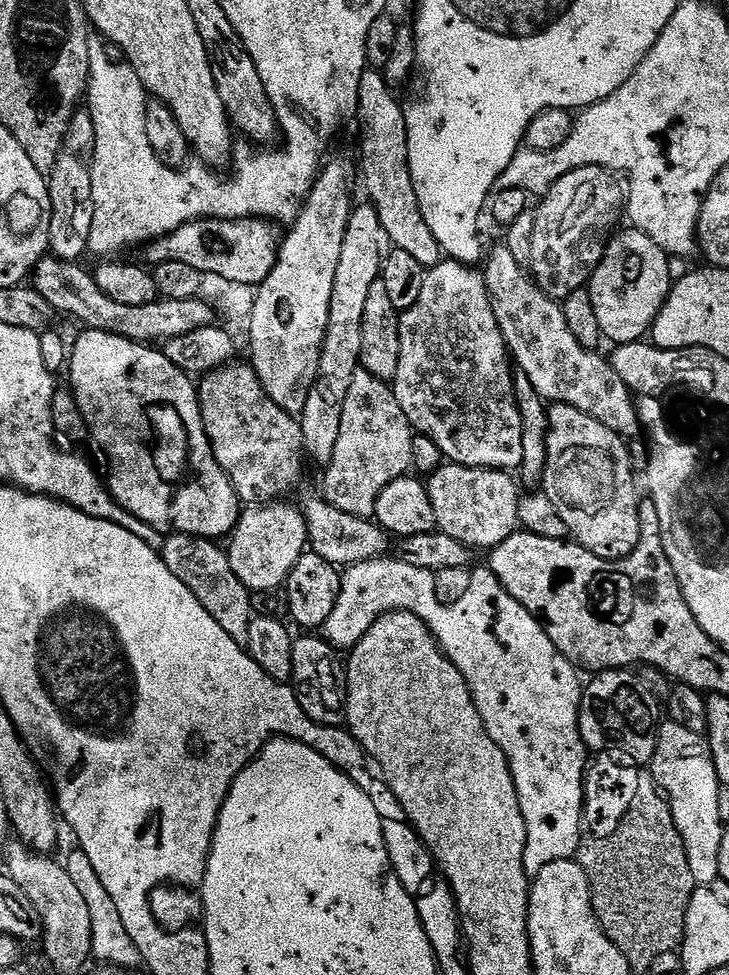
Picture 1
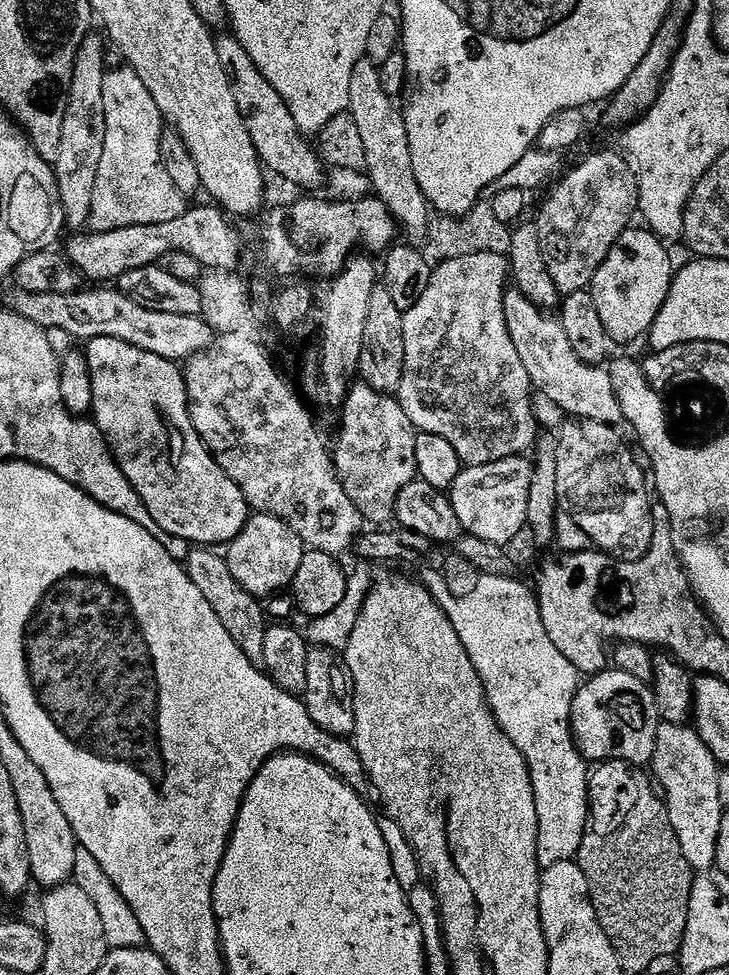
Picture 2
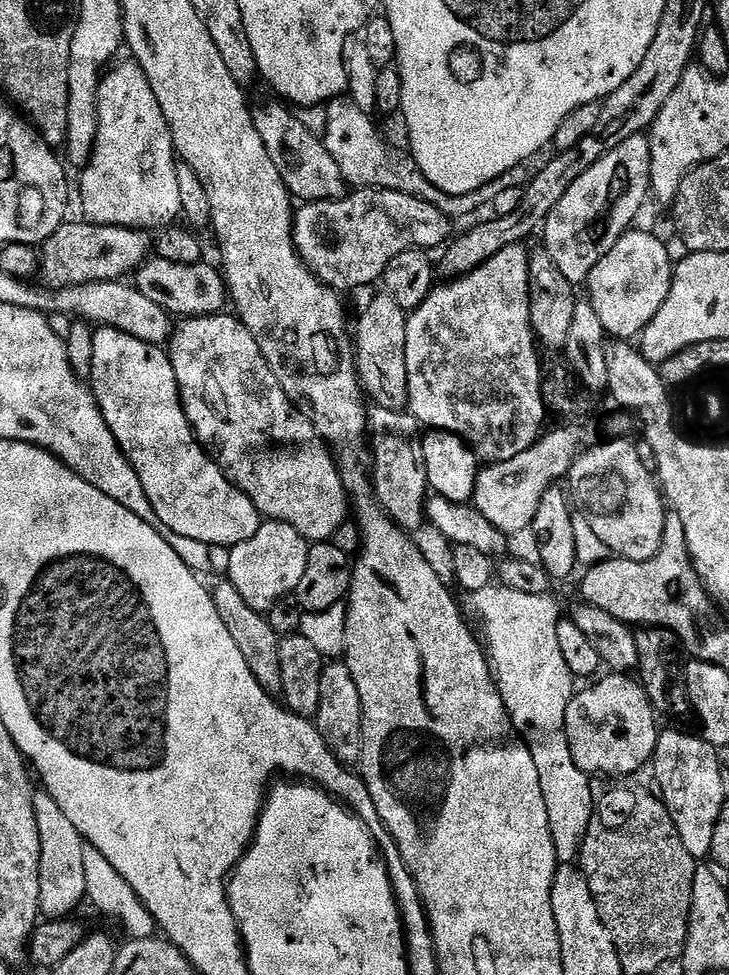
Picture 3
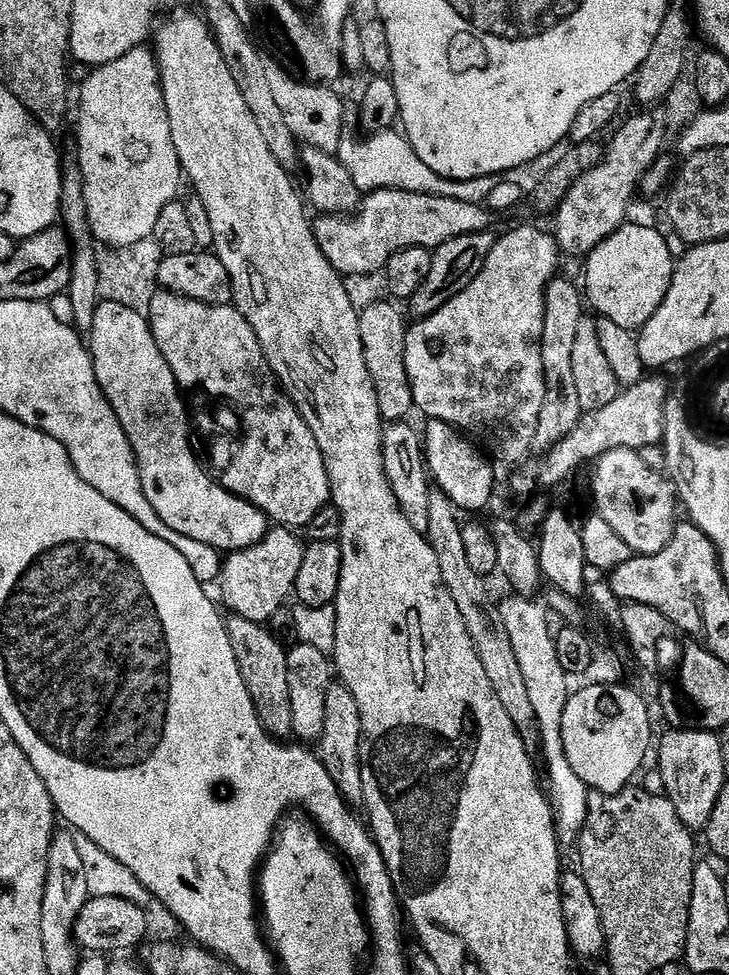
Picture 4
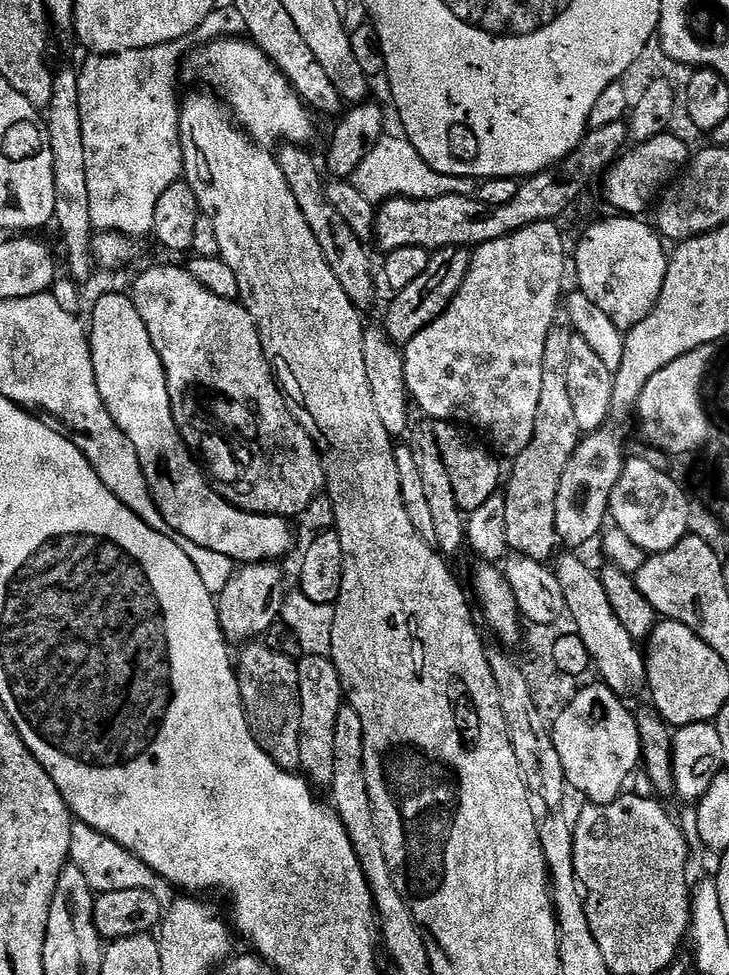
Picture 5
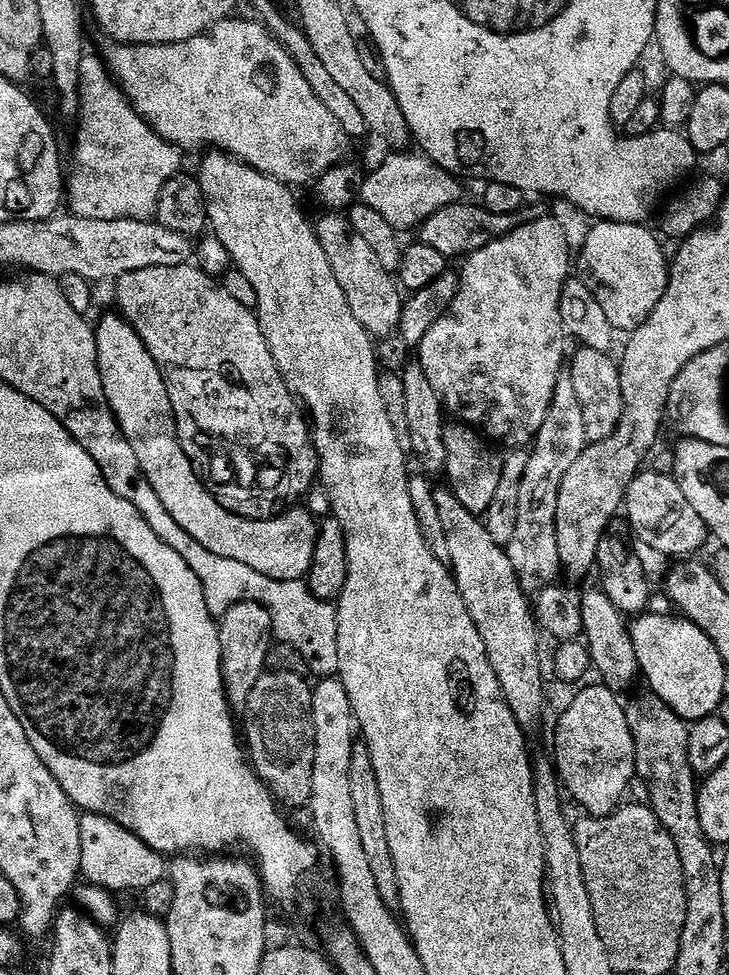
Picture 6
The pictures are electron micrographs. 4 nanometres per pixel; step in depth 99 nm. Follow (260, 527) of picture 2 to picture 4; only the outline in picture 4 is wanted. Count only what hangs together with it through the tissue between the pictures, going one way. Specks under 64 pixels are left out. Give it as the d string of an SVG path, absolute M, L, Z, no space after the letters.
M283 526L273 527L262 542L250 548L243 548L241 552L233 552L223 561L222 583L224 582L224 604L233 616L241 616L255 624L267 625L268 619L287 602L296 591L298 570L302 570L302 558L306 553L305 541L300 541L295 531Z

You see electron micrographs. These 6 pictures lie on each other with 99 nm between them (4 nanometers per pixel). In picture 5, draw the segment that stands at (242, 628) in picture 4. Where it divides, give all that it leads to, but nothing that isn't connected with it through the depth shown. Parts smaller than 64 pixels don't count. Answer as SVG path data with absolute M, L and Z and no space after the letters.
M252 642L238 656L240 692L244 696L244 709L248 711L248 725L264 753L280 768L293 774L302 768L302 668L288 656L267 648L264 642Z

